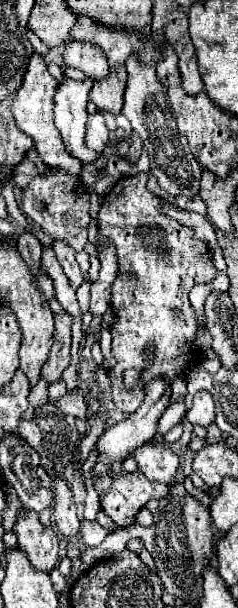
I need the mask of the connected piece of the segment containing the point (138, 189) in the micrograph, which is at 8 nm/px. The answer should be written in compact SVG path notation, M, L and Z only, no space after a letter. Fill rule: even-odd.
M144 172L124 176L114 184L102 202L98 224L98 240L110 240L116 244L120 264L118 278L112 284L112 310L116 314L116 324L110 328L116 366L108 370L112 400L120 412L130 414L140 406L144 386L152 378L166 376L174 380L180 370L186 372L200 362L200 352L194 348L198 326L194 310L188 302L188 292L196 284L210 284L216 276L216 268L208 246L196 238L194 228L162 212L162 198L148 192ZM126 272L134 272L134 278L126 278ZM148 342L154 342L156 346L154 364L146 372L140 372L138 386L128 390L122 382L122 374L126 368L142 370L144 346Z

